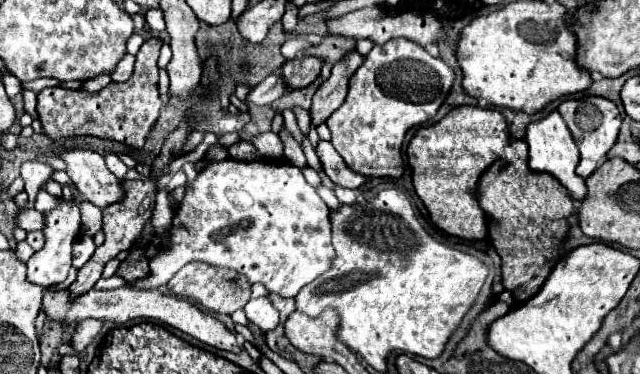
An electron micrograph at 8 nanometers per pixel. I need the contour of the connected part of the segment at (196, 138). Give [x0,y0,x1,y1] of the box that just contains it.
[182,131,205,156]

